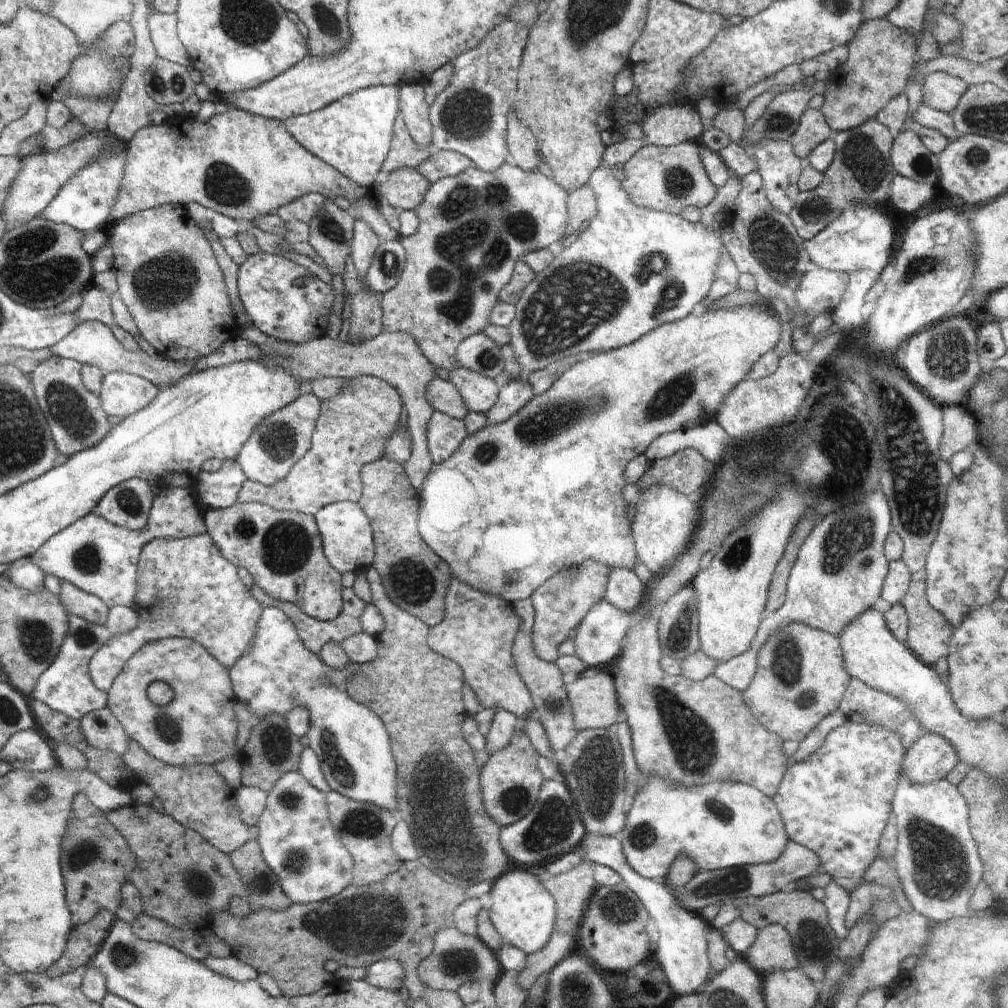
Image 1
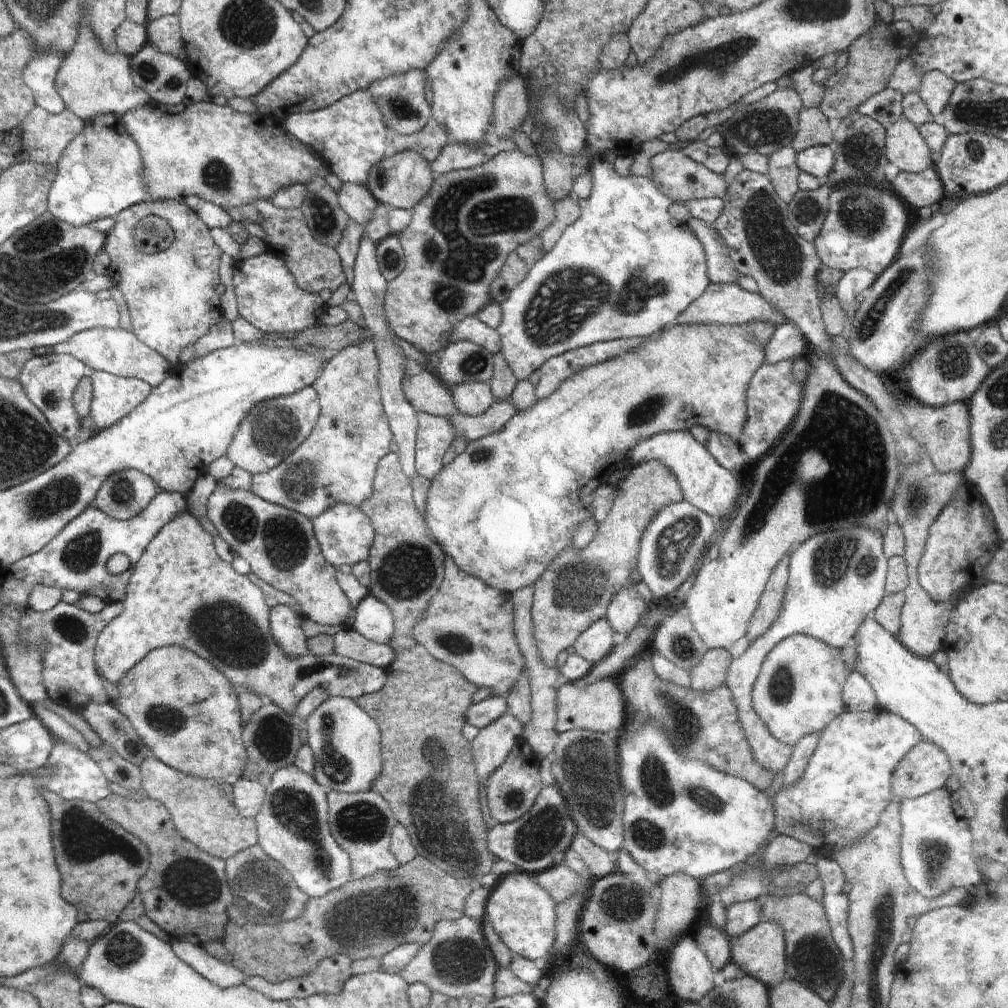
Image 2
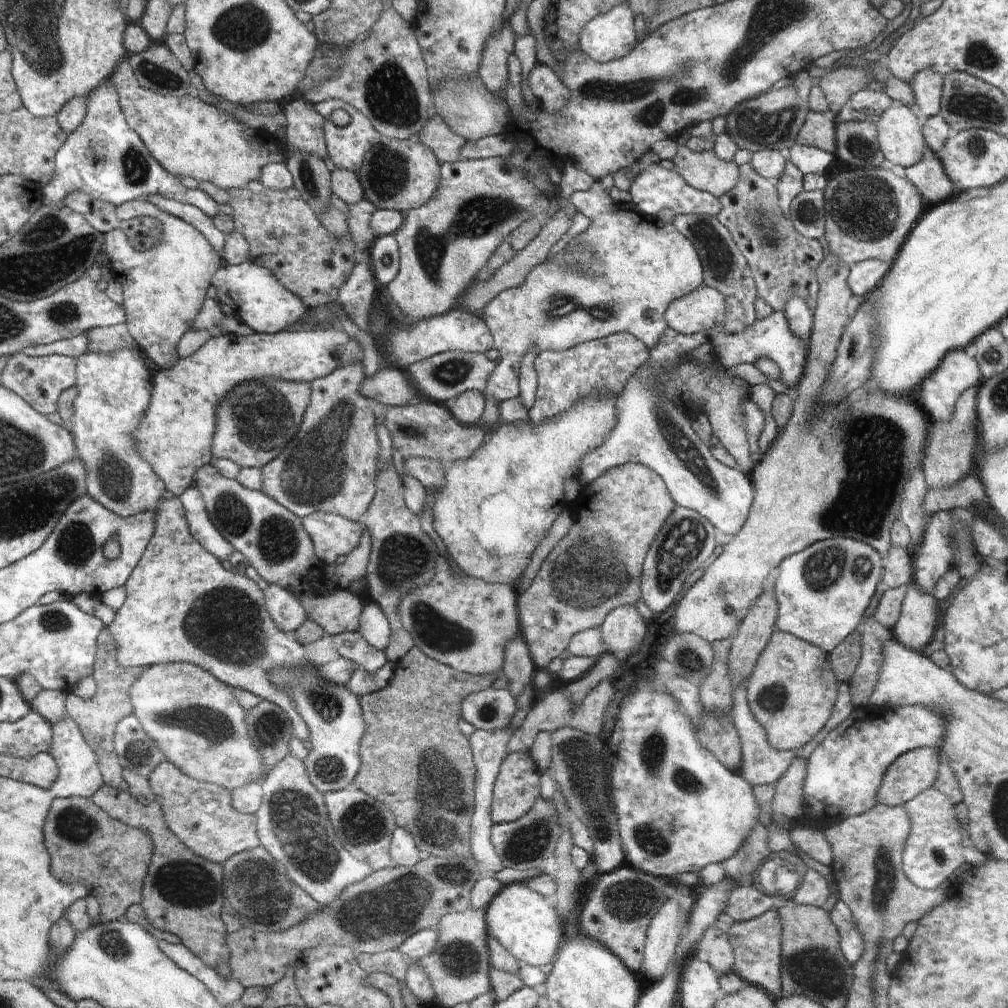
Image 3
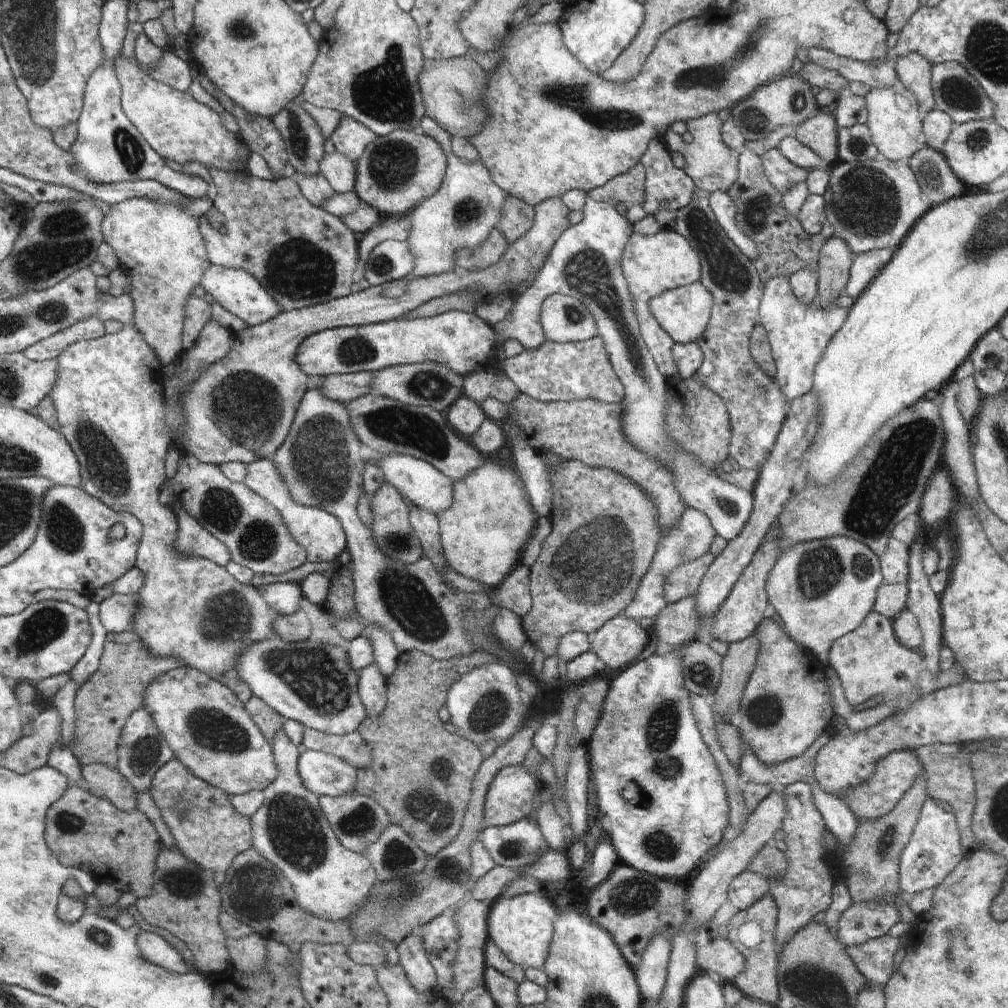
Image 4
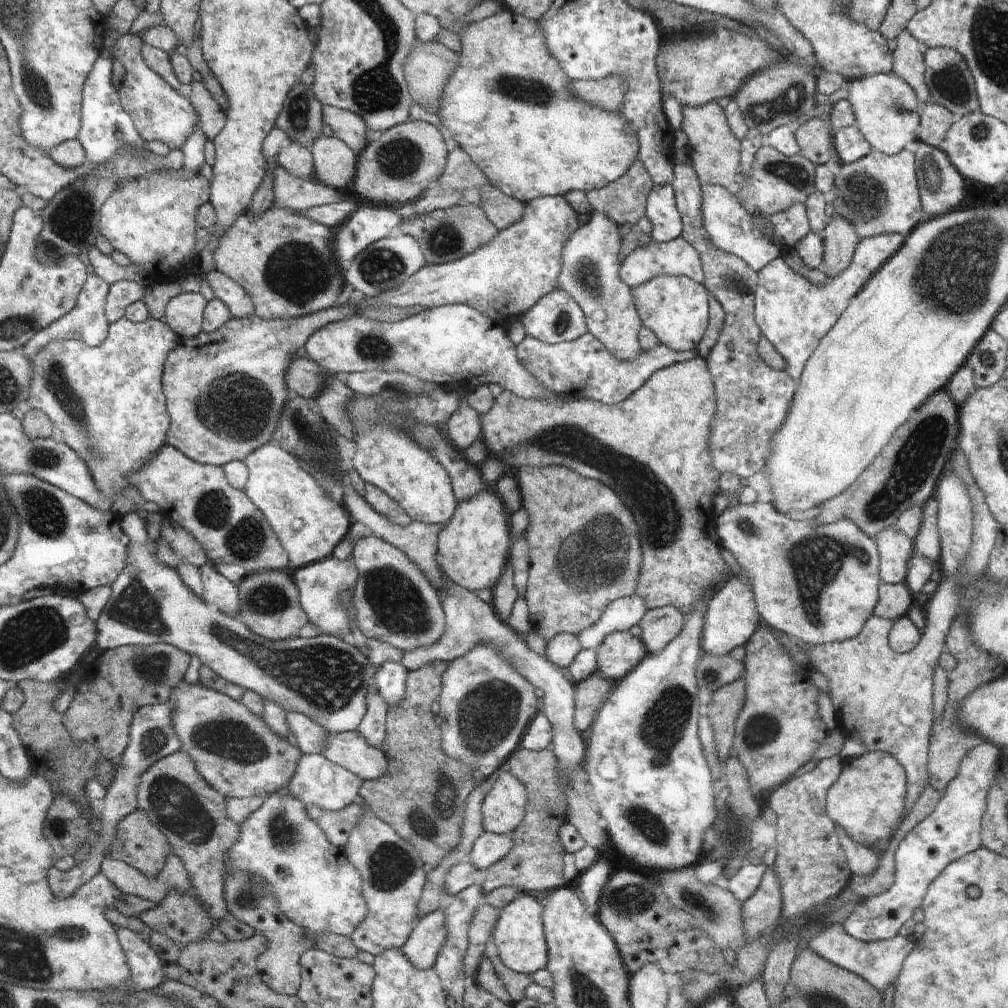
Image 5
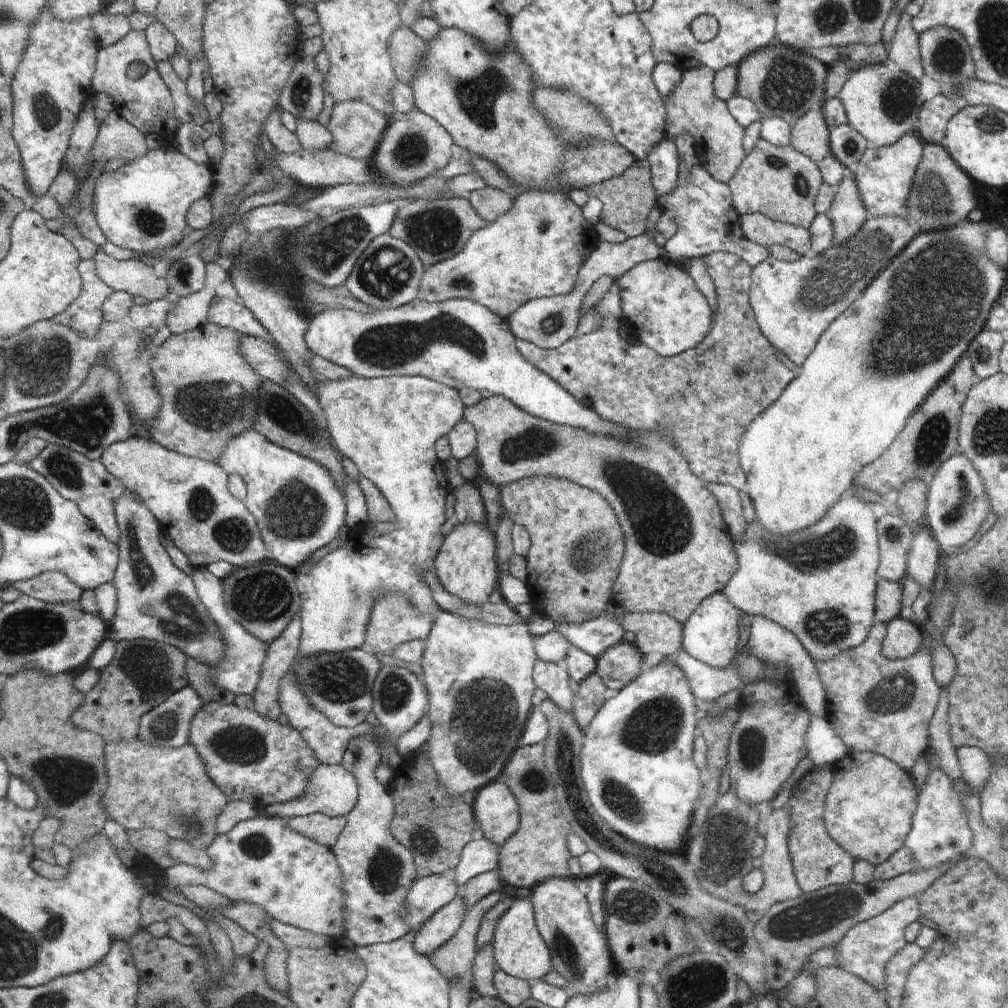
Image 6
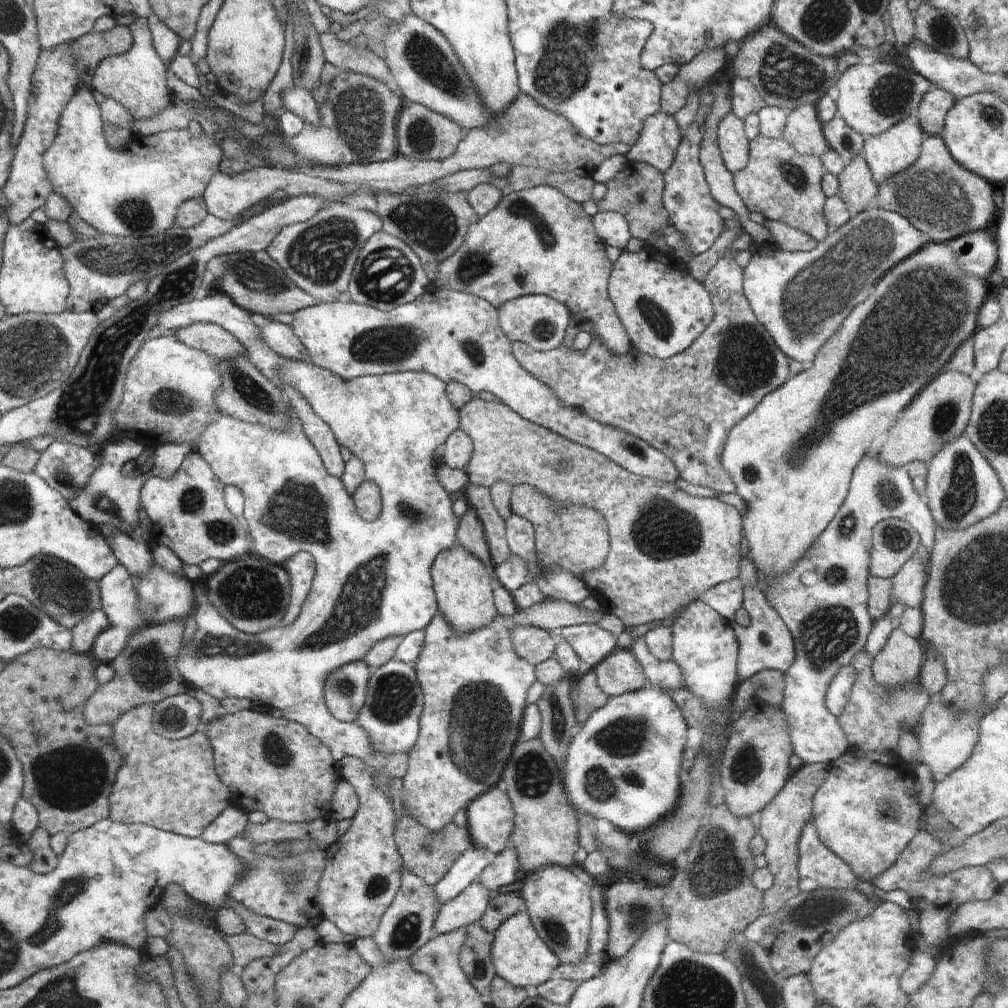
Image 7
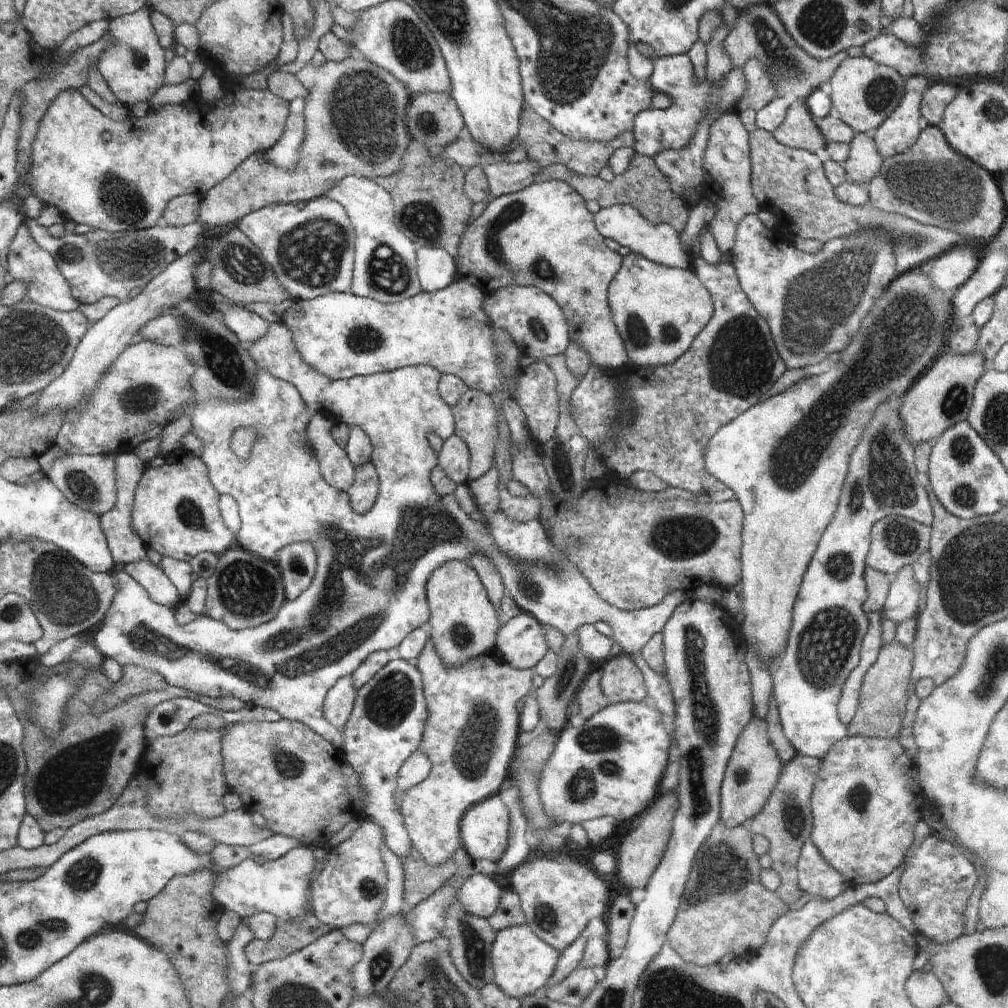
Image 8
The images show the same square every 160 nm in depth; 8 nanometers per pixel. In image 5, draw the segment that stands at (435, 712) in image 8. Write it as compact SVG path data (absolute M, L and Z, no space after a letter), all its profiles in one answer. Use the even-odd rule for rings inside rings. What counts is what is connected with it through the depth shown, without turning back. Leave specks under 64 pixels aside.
M478 642L470 652L464 656L458 656L448 662L446 670L442 674L442 689L439 699L440 716L444 719L440 727L440 748L450 760L462 762L462 766L468 766L472 772L480 770L484 775L494 774L502 769L506 760L518 750L518 744L522 739L527 725L534 715L538 713L538 700L534 694L535 687L508 664L498 648L490 642Z

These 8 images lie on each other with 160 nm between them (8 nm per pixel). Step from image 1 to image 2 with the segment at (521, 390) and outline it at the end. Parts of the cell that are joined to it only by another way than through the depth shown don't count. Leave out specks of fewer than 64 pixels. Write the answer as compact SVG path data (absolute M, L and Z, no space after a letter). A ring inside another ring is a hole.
M508 398L495 400L482 414L476 416L458 412L446 418L451 420L456 435L464 434L470 441L475 441L502 430L516 413L516 407Z

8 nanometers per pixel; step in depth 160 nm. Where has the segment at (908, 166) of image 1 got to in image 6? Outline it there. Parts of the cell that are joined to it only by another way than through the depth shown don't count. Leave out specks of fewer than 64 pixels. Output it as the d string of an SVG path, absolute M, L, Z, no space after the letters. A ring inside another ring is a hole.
M889 59L883 64L862 66L852 71L836 98L844 106L845 122L877 148L890 146L904 134L913 132L914 124L919 120L920 108L925 102L920 84Z

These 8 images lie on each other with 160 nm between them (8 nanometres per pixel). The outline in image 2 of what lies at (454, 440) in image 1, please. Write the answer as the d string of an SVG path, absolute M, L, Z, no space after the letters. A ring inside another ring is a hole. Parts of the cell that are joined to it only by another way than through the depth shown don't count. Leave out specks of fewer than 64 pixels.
M417 413L419 427L415 450L416 473L426 477L428 482L440 472L446 450L456 438L451 420L430 413Z

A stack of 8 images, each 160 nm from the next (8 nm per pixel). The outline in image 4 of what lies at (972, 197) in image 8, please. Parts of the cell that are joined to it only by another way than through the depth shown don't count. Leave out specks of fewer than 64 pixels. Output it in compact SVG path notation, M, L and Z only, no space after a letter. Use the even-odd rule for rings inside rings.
M924 146L909 159L908 164L931 207L960 198L965 191L965 184L950 169L941 152L934 148Z

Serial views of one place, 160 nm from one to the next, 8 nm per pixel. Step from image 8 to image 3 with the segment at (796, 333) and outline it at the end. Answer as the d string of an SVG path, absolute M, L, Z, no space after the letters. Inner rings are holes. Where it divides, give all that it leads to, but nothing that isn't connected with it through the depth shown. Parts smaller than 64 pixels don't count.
M868 259L854 263L848 268L848 288L852 294L868 298L890 270L891 266L880 259ZM773 311L766 318L754 321L740 332L717 332L710 342L717 352L721 366L726 369L742 362L754 364L762 357L772 359L780 369L780 380L786 388L797 388L807 359L808 340L798 339L793 335L783 311Z

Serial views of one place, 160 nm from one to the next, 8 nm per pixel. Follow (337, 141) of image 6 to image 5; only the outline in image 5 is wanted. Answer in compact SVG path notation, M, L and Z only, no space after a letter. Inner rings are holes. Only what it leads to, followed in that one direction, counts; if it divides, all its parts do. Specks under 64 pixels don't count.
M324 105L322 115L323 124L332 129L333 137L342 140L356 156L364 150L369 141L367 138L369 129L358 114Z

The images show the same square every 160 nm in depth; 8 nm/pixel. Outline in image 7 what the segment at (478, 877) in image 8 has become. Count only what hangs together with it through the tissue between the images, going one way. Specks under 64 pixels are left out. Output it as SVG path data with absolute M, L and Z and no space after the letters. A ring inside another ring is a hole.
M481 883L470 884L437 912L434 935L447 934L480 921L495 894Z

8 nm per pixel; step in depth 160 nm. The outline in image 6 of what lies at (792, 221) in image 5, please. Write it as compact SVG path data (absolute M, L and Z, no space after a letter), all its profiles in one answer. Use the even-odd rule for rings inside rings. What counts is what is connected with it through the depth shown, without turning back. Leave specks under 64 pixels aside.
M760 213L739 216L742 234L747 240L768 247L774 244L786 246L798 255L812 257L810 232L798 226L774 221Z

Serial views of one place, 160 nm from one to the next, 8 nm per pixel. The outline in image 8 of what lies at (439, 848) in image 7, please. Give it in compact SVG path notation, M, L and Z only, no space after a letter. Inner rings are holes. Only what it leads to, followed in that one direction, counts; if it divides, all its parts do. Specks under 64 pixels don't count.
M413 845L408 858L401 862L405 875L403 900L409 909L430 898L456 872L453 858L442 866L428 866Z

